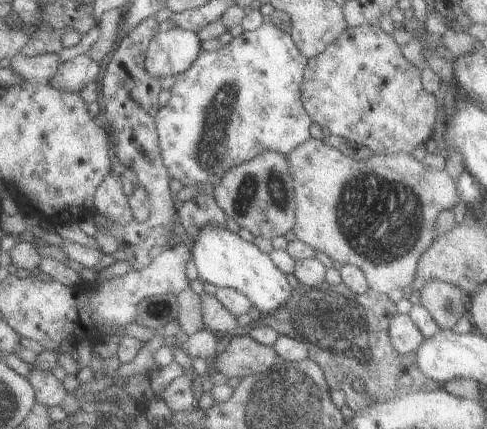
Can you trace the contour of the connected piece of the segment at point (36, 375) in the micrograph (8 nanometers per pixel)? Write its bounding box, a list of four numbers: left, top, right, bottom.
[25,367,67,408]

